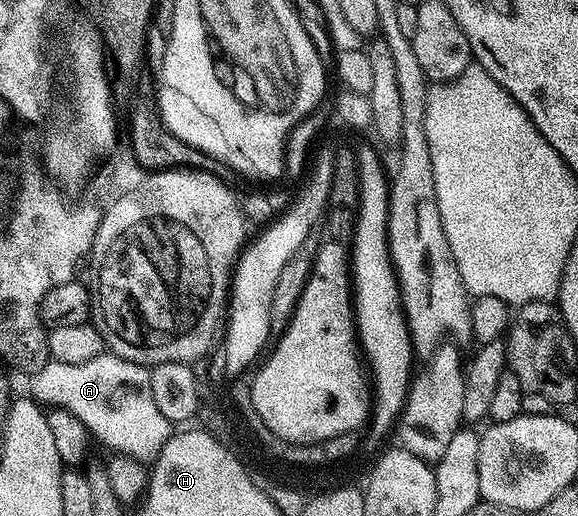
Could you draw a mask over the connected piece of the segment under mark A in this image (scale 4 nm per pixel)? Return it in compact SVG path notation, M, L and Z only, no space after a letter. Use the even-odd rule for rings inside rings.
M103 351L98 357L86 363L69 364L49 360L46 366L29 378L29 396L35 401L48 407L57 407L72 411L80 423L84 423L87 432L95 442L107 445L108 450L115 454L132 456L143 463L157 457L164 443L172 435L172 423L164 419L160 407L152 399L152 383L150 382L150 369L145 365L137 365L115 353Z

